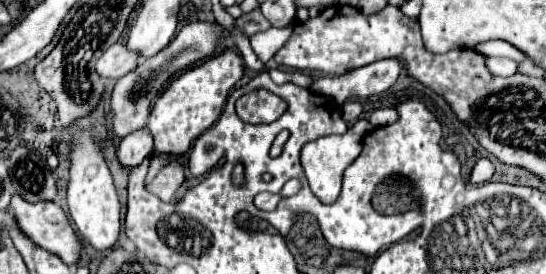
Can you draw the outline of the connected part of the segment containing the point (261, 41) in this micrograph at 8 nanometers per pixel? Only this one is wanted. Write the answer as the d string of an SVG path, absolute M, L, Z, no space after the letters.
M292 20L286 28L270 28L266 32L258 32L250 38L250 44L252 44L252 50L256 52L256 56L262 60L262 62L268 62L276 52L278 48L282 48L286 44L286 38L290 38L294 26L298 22Z

